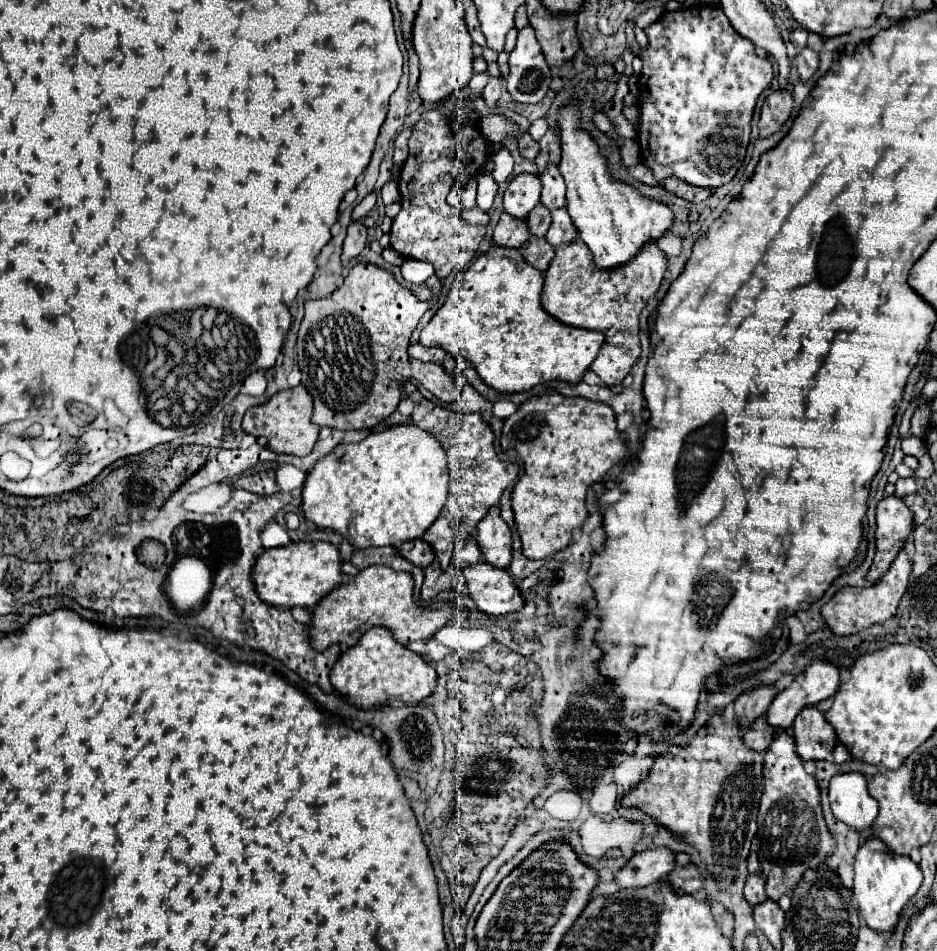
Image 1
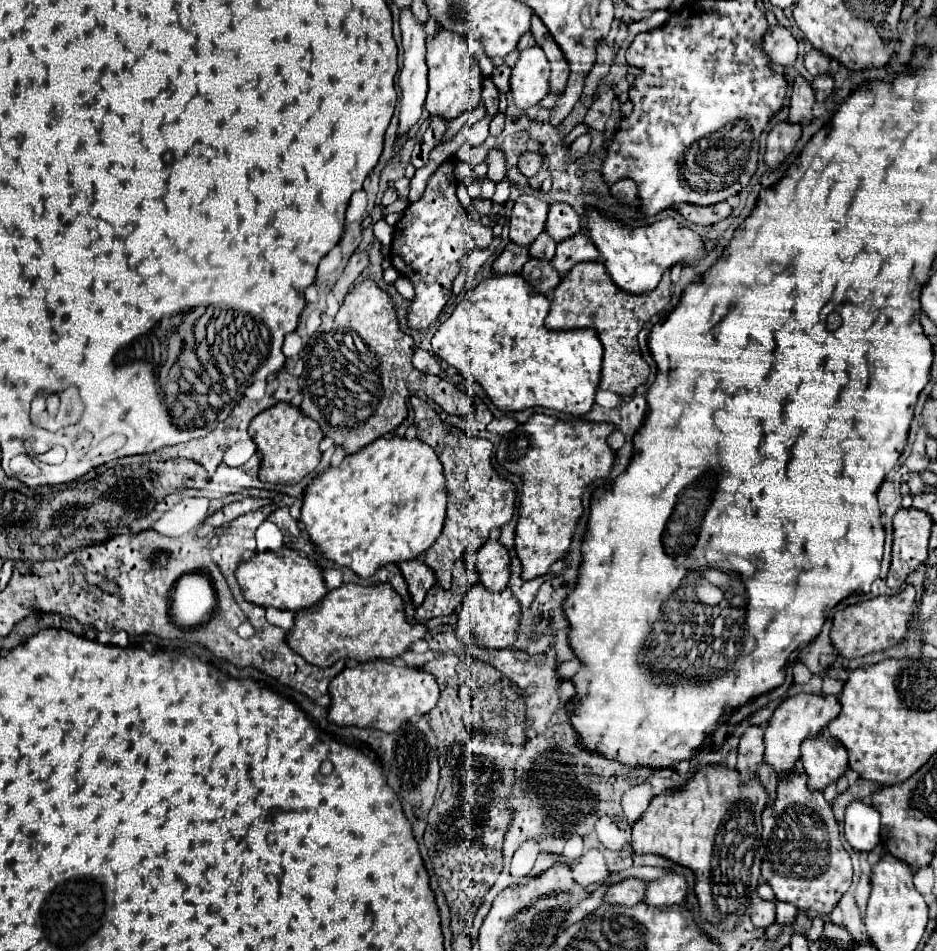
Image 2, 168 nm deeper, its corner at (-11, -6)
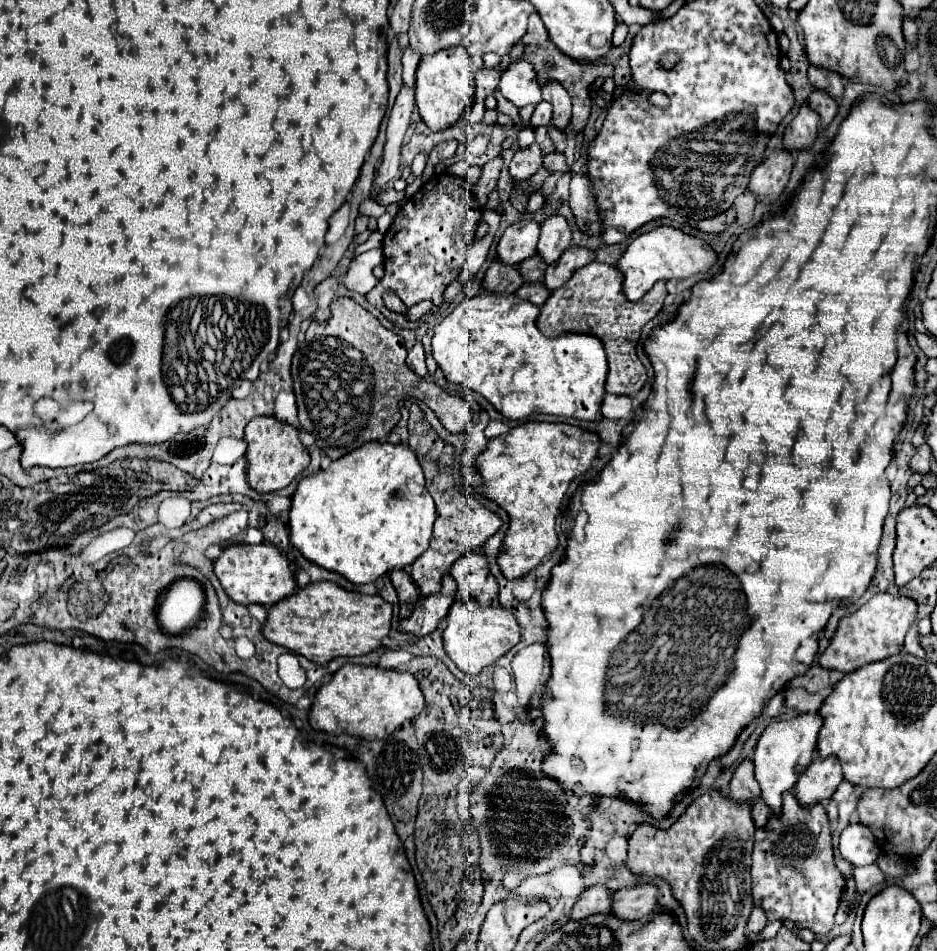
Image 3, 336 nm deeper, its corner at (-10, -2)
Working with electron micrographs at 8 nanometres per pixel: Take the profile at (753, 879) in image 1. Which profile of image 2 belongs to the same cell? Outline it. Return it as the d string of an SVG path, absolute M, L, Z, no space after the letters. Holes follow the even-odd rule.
M762 900L762 902L754 904L750 910L750 918L756 928L766 928L766 926L774 924L774 916L776 916L776 906L772 902Z

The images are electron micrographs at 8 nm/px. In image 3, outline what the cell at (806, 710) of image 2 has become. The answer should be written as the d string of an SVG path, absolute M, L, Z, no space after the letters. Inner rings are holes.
M805 712L791 720L775 720L763 730L763 734L757 742L757 748L755 748L753 764L755 764L757 782L761 786L761 798L769 804L771 812L775 812L775 814L779 812L781 794L795 786L795 782L799 780L799 772L803 772L807 768L807 764L813 760L817 732L819 732L821 724L823 724L823 720L821 720L819 712Z

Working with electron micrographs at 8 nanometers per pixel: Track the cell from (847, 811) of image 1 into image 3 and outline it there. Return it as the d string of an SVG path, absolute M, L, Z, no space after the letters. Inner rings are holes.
M861 822L849 824L841 832L839 840L839 852L845 860L849 860L855 866L867 866L873 864L879 856L879 848L875 844L875 836L869 832L869 828Z

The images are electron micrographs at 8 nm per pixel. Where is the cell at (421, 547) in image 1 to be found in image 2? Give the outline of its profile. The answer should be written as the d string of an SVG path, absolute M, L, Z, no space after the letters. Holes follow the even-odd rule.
M406 560L406 564L400 564L400 572L408 584L412 604L418 608L422 604L426 592L436 584L436 578L422 560Z

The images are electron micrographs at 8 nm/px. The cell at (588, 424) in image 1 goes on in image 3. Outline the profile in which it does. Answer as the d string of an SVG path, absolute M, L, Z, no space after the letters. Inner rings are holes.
M525 422L519 424L515 428L511 428L507 434L491 438L487 444L487 450L477 458L477 470L485 480L485 490L483 494L495 502L499 502L499 506L503 506L509 514L509 530L505 534L505 542L503 548L505 552L499 554L499 566L501 572L513 580L513 578L521 578L525 574L529 574L535 566L539 566L559 544L559 536L557 536L557 528L555 528L555 520L561 508L561 502L565 498L565 492L569 488L569 484L573 482L573 478L577 478L579 474L585 474L591 468L593 458L597 456L601 446L601 440L595 432L583 430L579 426L571 426L571 424L563 424L563 422Z

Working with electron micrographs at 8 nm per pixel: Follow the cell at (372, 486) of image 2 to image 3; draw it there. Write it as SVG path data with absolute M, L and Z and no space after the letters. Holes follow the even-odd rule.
M367 442L361 448L355 448L353 452L345 454L343 458L331 462L331 466L327 470L319 470L313 476L307 476L299 482L293 500L291 500L291 512L289 512L289 528L291 528L291 544L295 548L301 550L301 554L319 564L321 568L333 570L343 574L347 580L351 580L353 584L367 584L377 580L381 574L393 570L393 568L407 568L409 564L413 564L413 560L417 560L417 556L421 556L425 552L425 548L429 546L429 538L433 534L433 522L435 522L435 502L431 498L431 494L427 492L425 486L425 476L423 476L423 468L417 460L417 454L407 446L407 444L391 444L391 442Z

